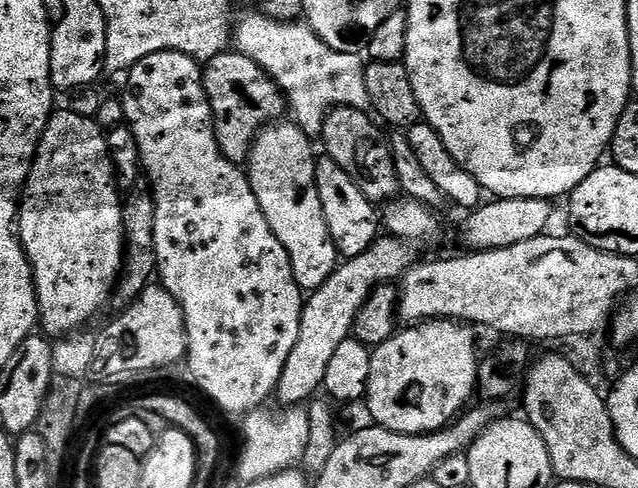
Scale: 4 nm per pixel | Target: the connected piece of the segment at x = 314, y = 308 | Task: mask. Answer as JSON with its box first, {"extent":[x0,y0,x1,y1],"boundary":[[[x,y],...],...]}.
{"extent":[277,234,417,405],"boundary":[[[390,234],[380,235],[365,254],[344,259],[329,279],[304,299],[297,342],[289,354],[289,362],[285,362],[285,370],[281,370],[277,389],[277,396],[284,400],[284,405],[310,401],[322,389],[325,366],[329,366],[337,346],[352,335],[357,314],[373,290],[388,282],[402,281],[403,275],[417,263],[411,248],[414,247],[406,240]]]}

